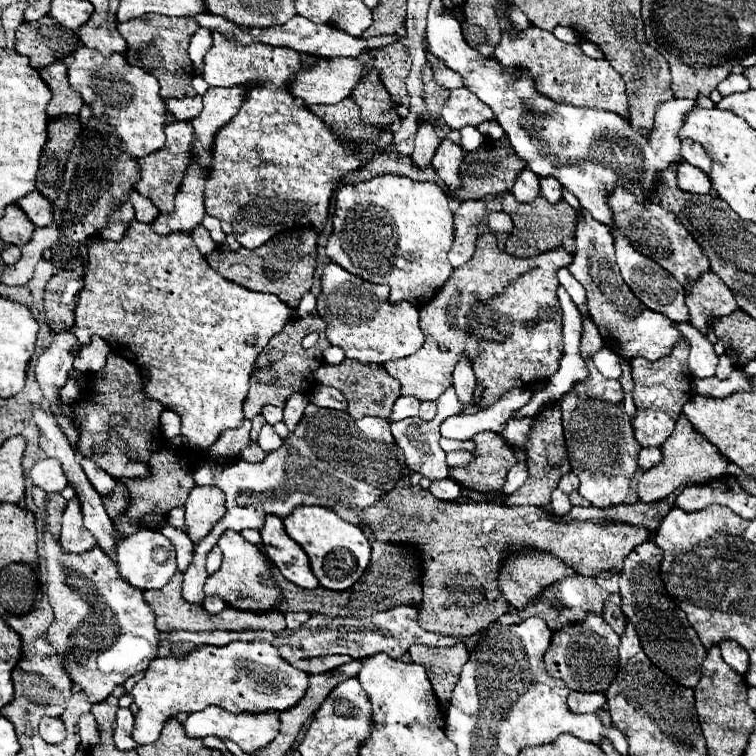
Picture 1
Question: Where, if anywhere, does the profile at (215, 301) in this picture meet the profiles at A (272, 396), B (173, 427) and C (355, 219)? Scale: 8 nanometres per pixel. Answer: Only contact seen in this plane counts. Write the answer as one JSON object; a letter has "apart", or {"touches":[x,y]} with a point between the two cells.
{"A":{"touches":[254,364]},"B":{"touches":[179,417]},"C":"apart"}

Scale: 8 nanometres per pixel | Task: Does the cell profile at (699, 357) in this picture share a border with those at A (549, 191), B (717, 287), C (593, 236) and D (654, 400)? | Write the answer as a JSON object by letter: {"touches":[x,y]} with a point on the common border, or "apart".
{"A":"apart","B":{"touches":[697,328]},"C":{"touches":[679,330]},"D":{"touches":[688,357]}}

